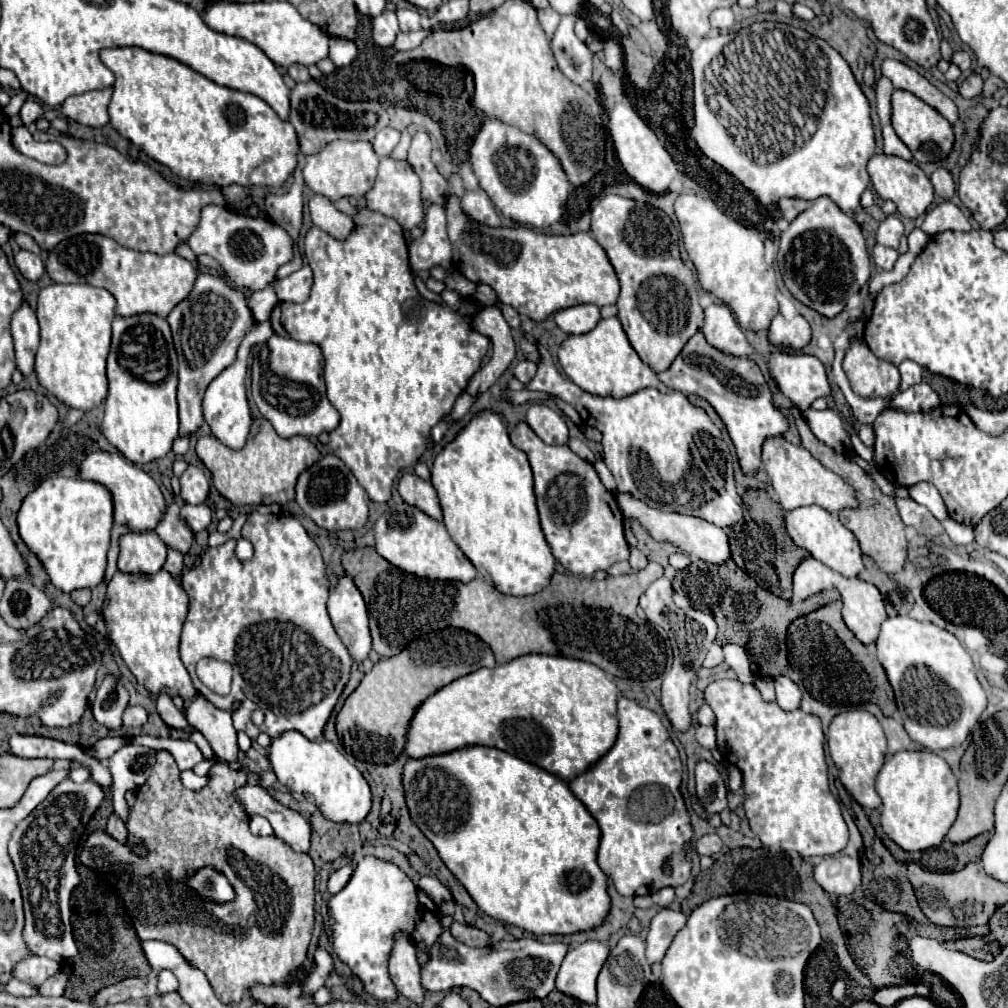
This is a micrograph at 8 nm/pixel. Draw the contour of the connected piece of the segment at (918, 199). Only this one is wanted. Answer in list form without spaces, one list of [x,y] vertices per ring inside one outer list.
[[[878,153],[878,155],[872,155],[872,159],[868,161],[868,175],[874,181],[876,193],[882,199],[894,201],[898,207],[898,213],[902,217],[916,219],[918,215],[926,213],[928,205],[934,201],[934,187],[930,183],[930,177],[914,161],[906,161],[896,155]]]

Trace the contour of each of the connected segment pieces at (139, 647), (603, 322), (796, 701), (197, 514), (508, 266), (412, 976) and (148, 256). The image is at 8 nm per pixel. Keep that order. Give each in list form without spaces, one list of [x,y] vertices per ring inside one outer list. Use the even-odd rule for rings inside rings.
[[[160,569],[154,575],[130,575],[116,571],[108,583],[106,601],[104,601],[104,621],[110,641],[116,645],[120,657],[150,693],[168,693],[174,697],[178,693],[182,699],[194,699],[196,689],[190,681],[190,675],[180,659],[178,645],[182,625],[188,613],[188,595],[180,583]]]
[[[618,317],[600,319],[600,323],[592,331],[584,333],[584,335],[566,337],[558,349],[558,361],[564,369],[564,373],[578,387],[582,387],[584,391],[588,391],[592,395],[602,395],[602,397],[610,395],[610,397],[620,399],[620,397],[632,395],[646,387],[654,387],[660,393],[670,393],[670,389],[664,387],[664,383],[660,383],[656,373],[636,355]]]
[[[780,675],[774,679],[776,683],[776,701],[784,711],[794,711],[800,707],[802,692],[790,677]]]
[[[184,505],[180,509],[180,519],[194,531],[194,533],[200,533],[204,531],[208,525],[210,525],[210,509],[208,505]]]
[[[456,195],[448,197],[446,215],[448,215],[448,237],[452,243],[454,267],[470,281],[488,283],[496,291],[500,301],[512,305],[520,315],[526,315],[534,321],[542,321],[558,309],[566,309],[580,303],[594,303],[598,307],[616,303],[620,285],[614,267],[610,265],[606,251],[596,243],[596,239],[590,233],[580,231],[572,235],[546,235],[524,225],[488,227],[468,217],[460,207],[460,197]]]
[[[402,931],[396,933],[388,969],[396,989],[410,1001],[422,1003],[424,989],[420,985],[420,965],[416,959],[416,947],[412,939],[408,939],[408,935],[404,935]]]
[[[76,235],[58,243],[48,259],[46,271],[56,283],[90,283],[94,287],[108,289],[118,305],[116,315],[136,315],[136,313],[156,313],[166,317],[174,305],[178,305],[194,287],[198,269],[176,253],[156,255],[150,251],[136,251],[122,247],[104,235]]]

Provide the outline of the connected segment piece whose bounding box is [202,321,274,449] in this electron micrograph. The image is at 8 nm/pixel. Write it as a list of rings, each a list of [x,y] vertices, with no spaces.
[[[269,321],[259,323],[250,333],[244,337],[239,349],[238,359],[232,363],[232,367],[226,367],[206,389],[204,401],[202,401],[202,409],[204,409],[204,419],[210,425],[212,433],[228,447],[232,449],[240,449],[244,447],[248,433],[250,433],[250,423],[252,423],[252,415],[250,415],[250,407],[248,407],[248,399],[246,399],[246,371],[247,359],[250,354],[250,348],[258,343],[264,343],[273,335],[273,329]]]

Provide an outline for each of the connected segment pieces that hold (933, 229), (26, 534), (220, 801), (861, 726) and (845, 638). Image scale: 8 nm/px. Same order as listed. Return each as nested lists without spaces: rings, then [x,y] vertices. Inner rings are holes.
[[[944,201],[938,207],[934,207],[932,211],[928,211],[924,217],[924,223],[922,223],[922,231],[928,233],[930,237],[938,235],[946,229],[954,229],[954,231],[968,231],[970,229],[970,221],[950,201]]]
[[[50,477],[26,495],[18,511],[18,529],[22,541],[44,565],[50,583],[72,593],[76,589],[94,589],[106,569],[112,529],[112,495],[94,481]]]
[[[158,751],[152,775],[138,789],[138,799],[130,807],[130,815],[126,819],[128,839],[140,839],[138,845],[144,847],[148,855],[134,855],[136,845],[120,843],[106,829],[96,829],[88,835],[78,857],[82,865],[106,875],[112,881],[118,901],[122,901],[124,913],[130,917],[140,941],[160,939],[176,945],[176,933],[178,941],[194,941],[196,965],[206,973],[216,997],[222,1003],[238,1003],[256,983],[288,983],[290,973],[296,971],[306,959],[314,929],[316,865],[310,855],[294,853],[278,837],[260,837],[250,831],[250,815],[234,795],[236,789],[246,785],[244,781],[246,775],[242,771],[234,771],[228,765],[218,763],[210,773],[210,783],[202,791],[188,791],[180,781],[180,769],[176,767],[172,755]],[[204,867],[212,867],[228,879],[236,891],[236,899],[232,899],[232,903],[212,903],[208,899],[200,899],[200,895],[188,887],[188,879]]]
[[[850,709],[838,713],[828,727],[828,749],[834,765],[840,771],[840,781],[848,789],[848,793],[866,809],[880,807],[880,795],[874,789],[876,775],[884,763],[886,755],[886,737],[878,719],[864,709]]]
[[[828,603],[808,615],[798,617],[788,627],[788,661],[802,673],[802,683],[808,693],[826,705],[858,707],[866,703],[876,703],[886,717],[896,713],[896,701],[892,685],[888,683],[886,671],[874,655],[870,645],[864,645],[852,635],[840,615],[842,603]]]

